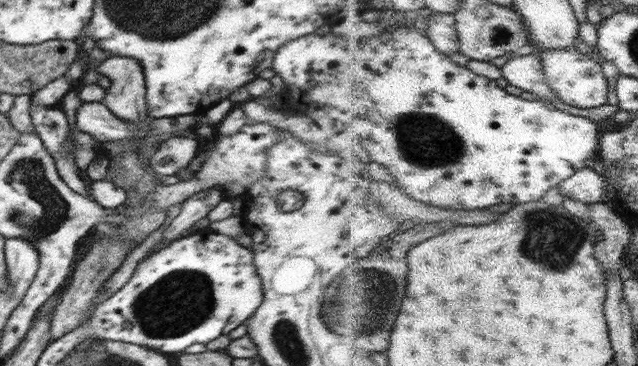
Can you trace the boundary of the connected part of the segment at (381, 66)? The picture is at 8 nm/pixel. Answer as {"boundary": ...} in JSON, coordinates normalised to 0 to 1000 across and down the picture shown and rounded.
{"boundary":[[[646,60],[611,74],[592,90],[592,101],[571,112],[533,101],[545,96],[545,85],[533,90],[533,79],[514,79],[503,96],[478,96],[436,131],[425,183],[445,221],[442,301],[464,303],[466,314],[486,325],[480,358],[483,385],[476,391],[517,423],[520,396],[530,391],[527,380],[517,380],[517,352],[527,352],[524,314],[549,325],[549,358],[539,363],[564,363],[586,440],[605,451],[602,473],[614,467],[618,495],[649,544],[721,579],[806,549],[846,549],[865,511],[878,508],[915,462],[922,434],[939,429],[945,363],[937,333],[878,303],[850,270],[828,273],[796,254],[779,219],[741,197],[734,178],[718,178],[685,134],[671,85],[655,79]]]}

